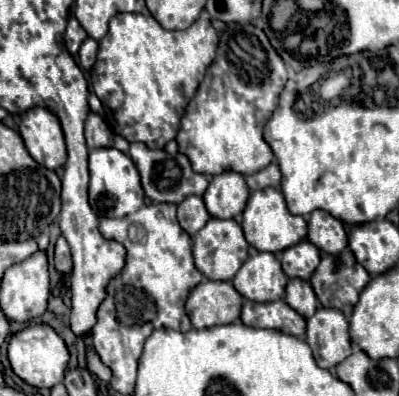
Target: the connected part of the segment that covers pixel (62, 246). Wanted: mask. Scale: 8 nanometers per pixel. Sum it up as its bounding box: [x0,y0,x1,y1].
[54,236,72,274]

